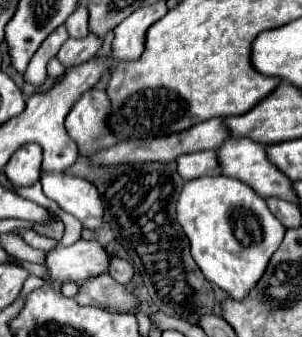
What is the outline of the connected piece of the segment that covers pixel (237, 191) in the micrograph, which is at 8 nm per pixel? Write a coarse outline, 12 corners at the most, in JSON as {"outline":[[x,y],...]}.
{"outline":[[222,174],[186,182],[176,212],[198,268],[234,300],[286,232]]}

